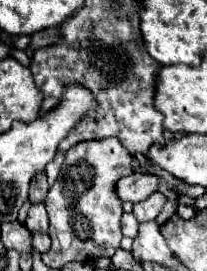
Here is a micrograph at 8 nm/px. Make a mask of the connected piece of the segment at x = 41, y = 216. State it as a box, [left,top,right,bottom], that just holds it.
[25,203,47,233]

